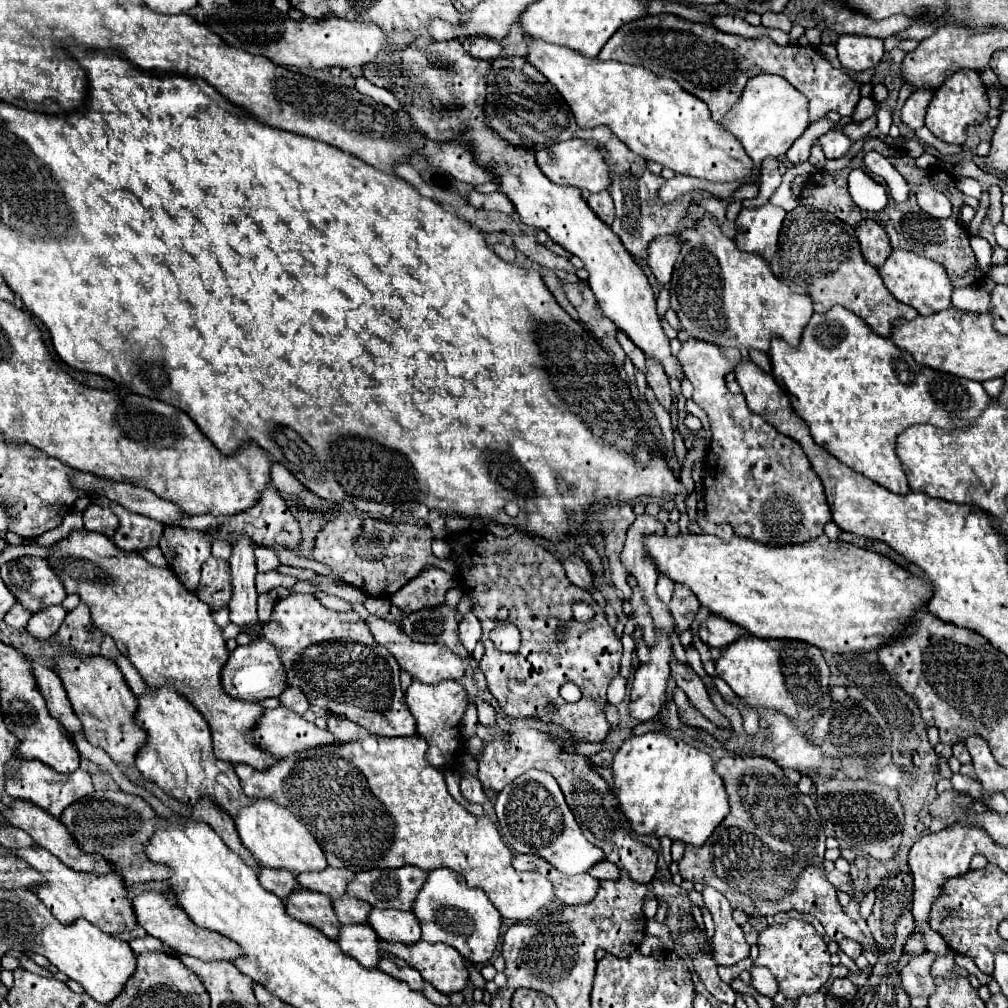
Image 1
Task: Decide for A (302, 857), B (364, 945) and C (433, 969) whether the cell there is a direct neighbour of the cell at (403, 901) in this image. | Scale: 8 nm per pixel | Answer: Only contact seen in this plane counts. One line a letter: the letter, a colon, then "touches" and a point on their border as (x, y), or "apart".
A: apart
B: apart
C: apart

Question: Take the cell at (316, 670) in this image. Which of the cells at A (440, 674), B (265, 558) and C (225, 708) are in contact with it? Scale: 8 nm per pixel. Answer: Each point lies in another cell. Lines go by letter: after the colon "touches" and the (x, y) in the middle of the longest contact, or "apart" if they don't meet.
A: touches (382, 645)
B: apart
C: apart

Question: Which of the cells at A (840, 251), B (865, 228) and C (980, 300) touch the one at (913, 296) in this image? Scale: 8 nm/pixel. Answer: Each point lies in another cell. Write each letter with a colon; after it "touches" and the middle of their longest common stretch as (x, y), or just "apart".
A: touches (894, 295)
B: touches (885, 259)
C: touches (951, 295)

